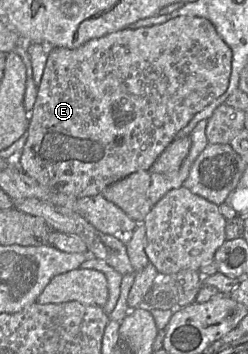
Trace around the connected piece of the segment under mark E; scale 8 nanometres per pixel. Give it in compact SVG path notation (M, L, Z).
M177 16L166 22L149 27L127 28L88 41L76 49L49 48L47 61L26 130L27 140L17 155L19 168L38 183L54 191L76 199L91 197L104 188L139 170L148 171L164 149L175 139L176 134L207 105L225 93L229 85L232 51L217 33L214 25L204 17Z

